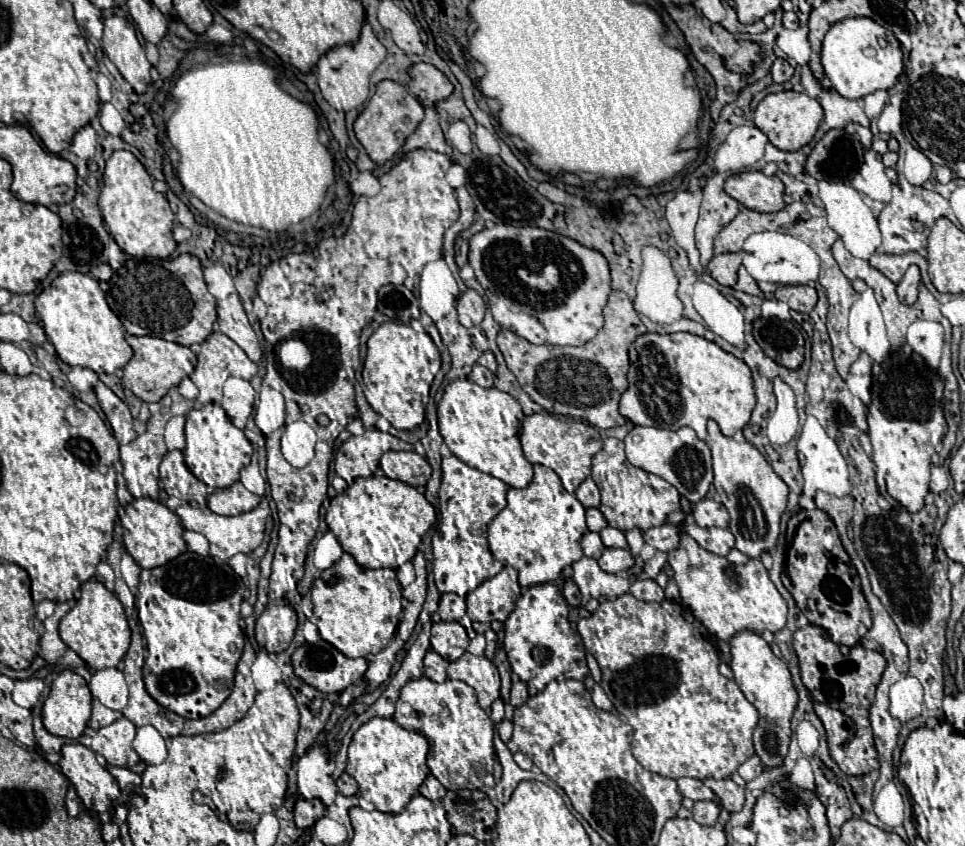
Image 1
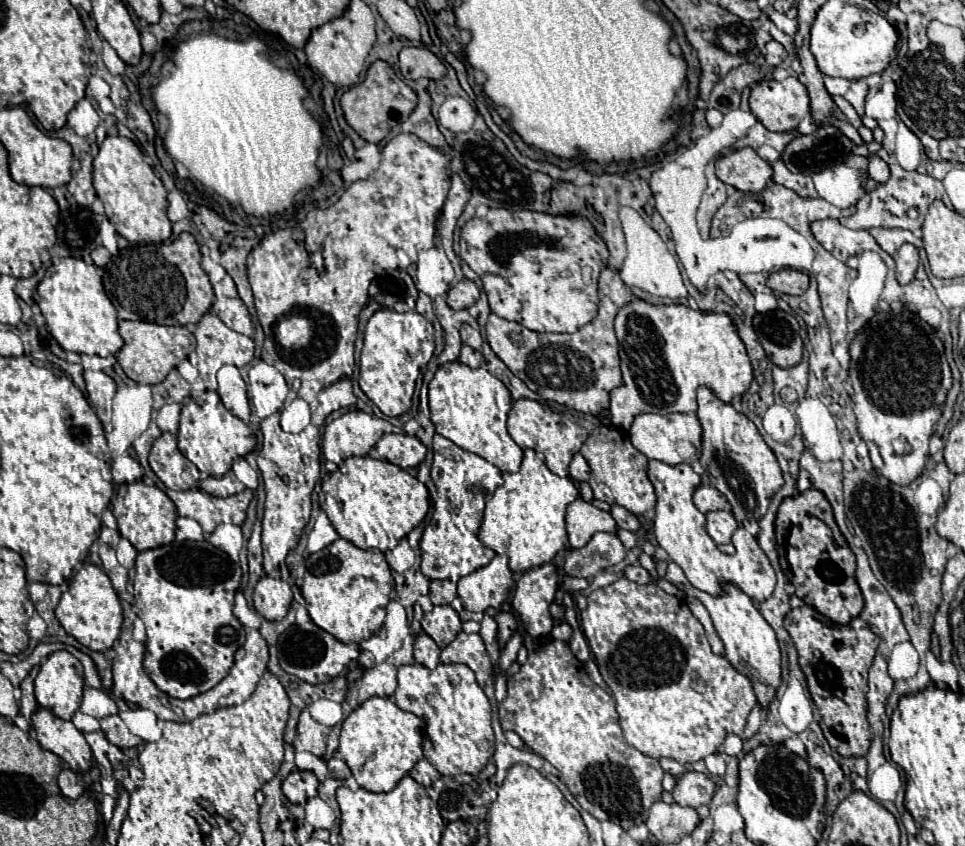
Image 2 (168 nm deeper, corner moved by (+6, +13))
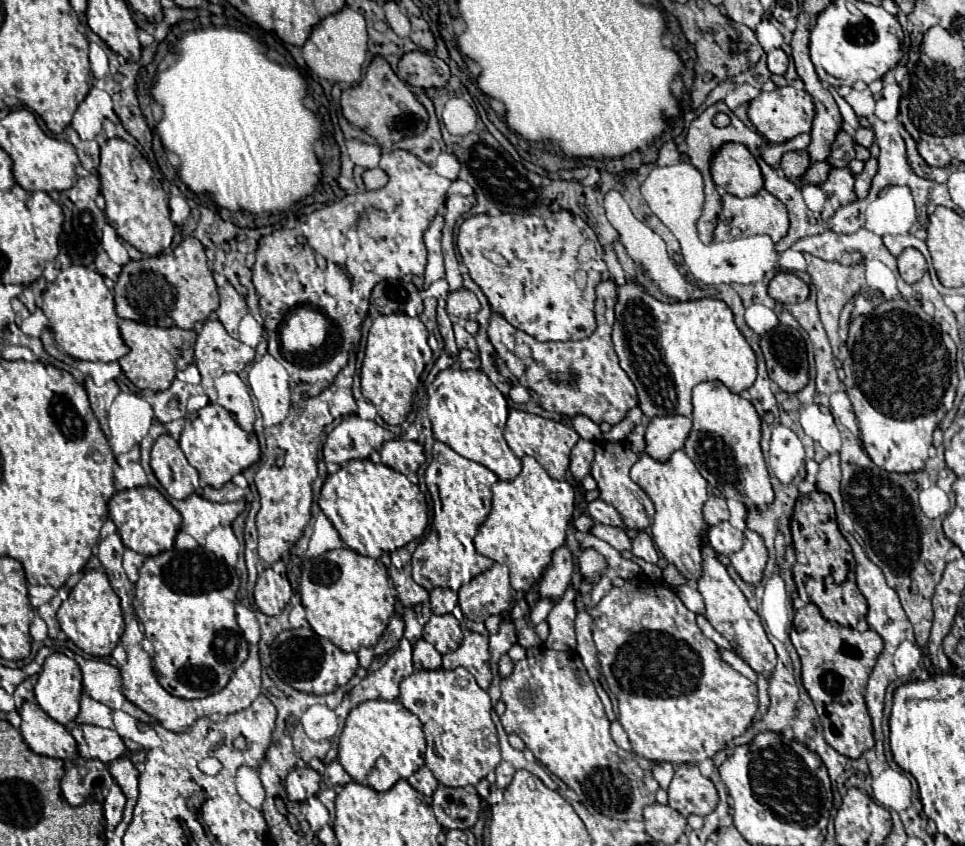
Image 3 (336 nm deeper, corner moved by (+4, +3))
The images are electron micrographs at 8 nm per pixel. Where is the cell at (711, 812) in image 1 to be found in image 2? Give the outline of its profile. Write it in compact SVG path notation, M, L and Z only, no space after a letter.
M685 772L683 778L677 780L677 786L673 790L675 802L691 808L709 804L713 794L715 794L715 784L701 772Z

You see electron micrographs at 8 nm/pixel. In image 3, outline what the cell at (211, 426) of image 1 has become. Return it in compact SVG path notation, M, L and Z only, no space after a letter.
M207 404L199 412L187 414L179 444L181 444L181 450L183 450L185 458L189 460L189 464L193 468L197 468L199 478L213 488L221 488L235 474L243 472L245 468L249 468L251 464L255 464L259 460L257 436L253 432L245 432L233 420L233 416L219 404Z

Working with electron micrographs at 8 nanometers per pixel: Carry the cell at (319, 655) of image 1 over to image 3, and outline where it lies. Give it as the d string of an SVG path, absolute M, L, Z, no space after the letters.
M311 628L285 630L271 644L271 668L289 686L311 694L329 694L345 686L355 674L359 662L357 654L341 652L333 642L317 636Z

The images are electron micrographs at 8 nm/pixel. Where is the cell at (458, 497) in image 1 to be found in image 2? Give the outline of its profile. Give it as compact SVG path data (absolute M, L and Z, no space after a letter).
M435 434L433 438L433 464L431 478L437 486L435 510L421 538L421 572L429 580L451 580L483 568L491 562L495 552L479 540L479 526L483 520L483 508L493 498L497 486L503 484L501 470L481 456L455 446L451 440Z

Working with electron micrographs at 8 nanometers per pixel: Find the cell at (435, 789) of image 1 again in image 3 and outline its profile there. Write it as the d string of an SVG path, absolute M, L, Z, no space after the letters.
M421 766L411 778L409 778L409 784L419 790L421 794L425 794L427 798L431 798L431 794L437 790L439 782L435 780L435 776L431 774L431 770L427 766Z

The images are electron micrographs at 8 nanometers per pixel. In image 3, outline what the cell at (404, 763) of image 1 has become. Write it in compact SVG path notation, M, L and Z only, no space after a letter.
M365 700L357 704L345 718L345 728L339 738L339 764L355 782L371 786L377 792L389 790L397 780L409 778L413 772L417 772L417 768L425 764L425 736L419 718L411 714L401 702Z

